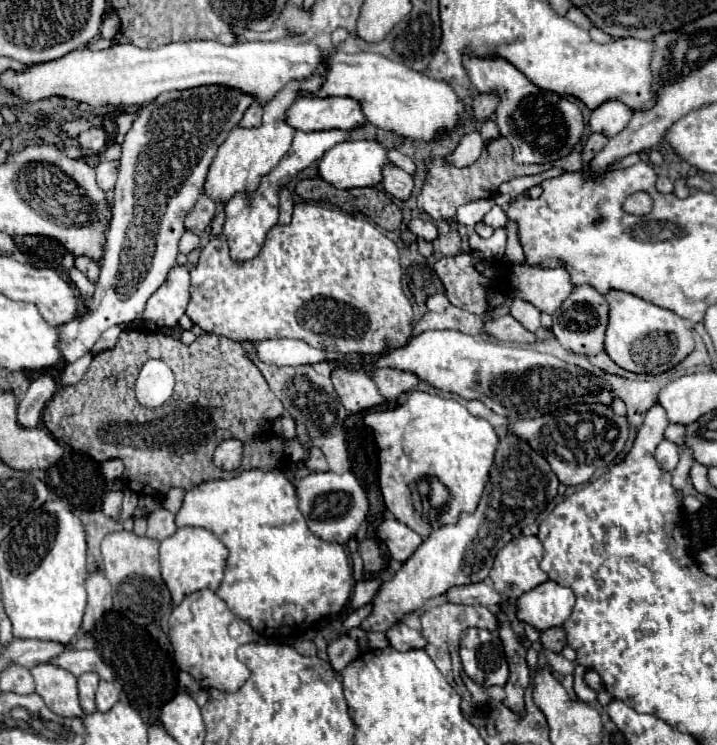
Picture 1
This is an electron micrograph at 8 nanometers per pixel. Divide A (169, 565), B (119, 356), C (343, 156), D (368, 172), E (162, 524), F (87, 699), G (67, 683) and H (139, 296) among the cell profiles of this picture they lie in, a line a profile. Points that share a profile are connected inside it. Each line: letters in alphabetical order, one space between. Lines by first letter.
A
B
C D
E
F
G
H

